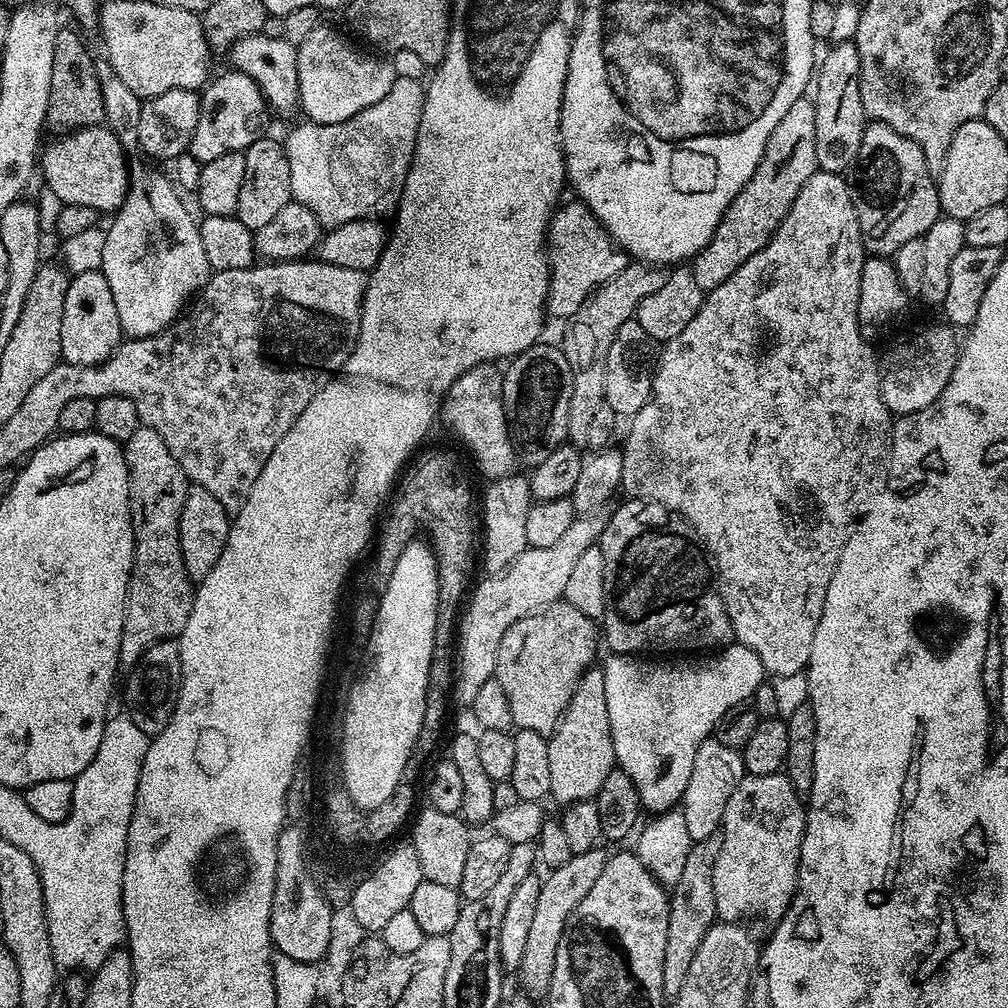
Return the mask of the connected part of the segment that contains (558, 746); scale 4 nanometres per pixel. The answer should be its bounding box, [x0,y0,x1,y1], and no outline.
[548,666,617,806]

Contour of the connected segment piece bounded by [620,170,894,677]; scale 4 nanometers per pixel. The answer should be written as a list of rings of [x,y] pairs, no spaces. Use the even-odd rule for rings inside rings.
[[[817,170],[810,178],[810,182],[806,182],[806,186],[802,186],[798,198],[794,198],[792,208],[786,214],[784,221],[778,226],[778,230],[770,238],[770,242],[766,242],[766,246],[762,246],[762,250],[758,250],[758,254],[746,258],[746,262],[742,262],[742,266],[738,266],[738,270],[734,270],[734,274],[730,274],[730,278],[726,278],[726,282],[722,282],[722,286],[718,286],[712,292],[707,293],[704,297],[704,305],[698,310],[694,322],[690,322],[690,326],[686,326],[686,330],[682,330],[682,334],[678,334],[678,338],[667,341],[659,349],[656,377],[652,383],[652,396],[646,402],[646,406],[642,406],[642,410],[638,410],[638,414],[631,417],[629,424],[632,425],[628,428],[628,437],[625,438],[624,444],[622,443],[624,458],[622,460],[620,488],[623,491],[628,491],[627,495],[629,497],[637,500],[649,500],[655,504],[666,506],[672,512],[677,512],[700,535],[700,543],[707,548],[708,555],[714,561],[715,571],[718,573],[720,597],[728,605],[728,617],[732,623],[735,643],[754,650],[754,654],[758,654],[758,658],[762,658],[762,666],[769,677],[804,672],[807,669],[810,646],[814,646],[814,630],[818,630],[818,622],[822,618],[822,606],[826,606],[826,589],[830,587],[830,578],[834,578],[834,570],[838,566],[842,554],[842,543],[840,541],[843,541],[846,536],[845,529],[836,528],[832,532],[832,511],[840,512],[843,508],[852,508],[856,504],[856,500],[852,496],[832,496],[832,488],[868,488],[871,486],[872,479],[880,472],[880,459],[883,456],[885,459],[886,453],[889,451],[890,429],[894,423],[893,417],[890,415],[888,407],[884,405],[884,399],[882,398],[880,362],[877,353],[872,353],[871,346],[864,341],[864,336],[860,333],[862,325],[858,318],[858,298],[860,297],[860,275],[866,263],[866,253],[864,251],[864,237],[860,235],[858,214],[852,205],[852,188],[844,179],[845,177],[839,172]],[[832,536],[836,539],[836,542],[828,544],[831,542]]]

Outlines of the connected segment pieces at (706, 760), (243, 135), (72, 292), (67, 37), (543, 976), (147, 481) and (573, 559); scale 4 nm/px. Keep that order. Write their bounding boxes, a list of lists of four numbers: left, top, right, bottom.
[[678,738,744,842],[188,71,270,165],[62,270,122,366],[47,30,104,130],[518,846,609,998],[120,426,194,670],[454,514,605,706]]

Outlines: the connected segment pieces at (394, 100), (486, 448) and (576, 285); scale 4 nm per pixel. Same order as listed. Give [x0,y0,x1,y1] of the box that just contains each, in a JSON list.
[[282,76,426,229],[442,363,518,482],[548,198,630,318]]

